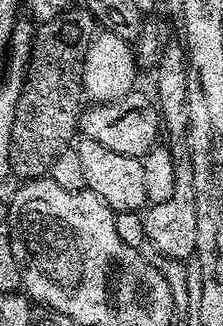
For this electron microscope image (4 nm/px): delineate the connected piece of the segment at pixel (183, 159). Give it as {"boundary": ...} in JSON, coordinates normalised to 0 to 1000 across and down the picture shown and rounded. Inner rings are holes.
{"boundary":[[[758,132],[735,144],[735,169],[709,190],[700,224],[700,298],[731,405],[789,448],[767,448],[771,509],[780,512],[780,586],[762,610],[704,617],[641,644],[646,693],[664,724],[659,748],[686,752],[744,788],[789,801],[839,804],[874,779],[888,745],[888,610],[870,574],[870,512],[861,509],[861,457],[839,445],[843,304],[852,294],[852,202],[821,135]]]}

